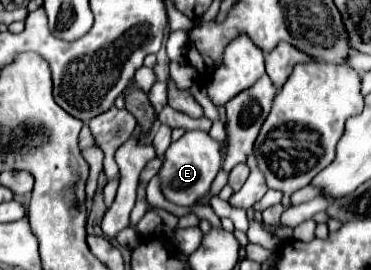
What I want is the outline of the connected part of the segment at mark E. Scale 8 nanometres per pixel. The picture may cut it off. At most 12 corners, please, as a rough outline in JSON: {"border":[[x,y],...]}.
{"border":[[202,130],[172,142],[158,172],[162,194],[192,206],[222,168]]}

